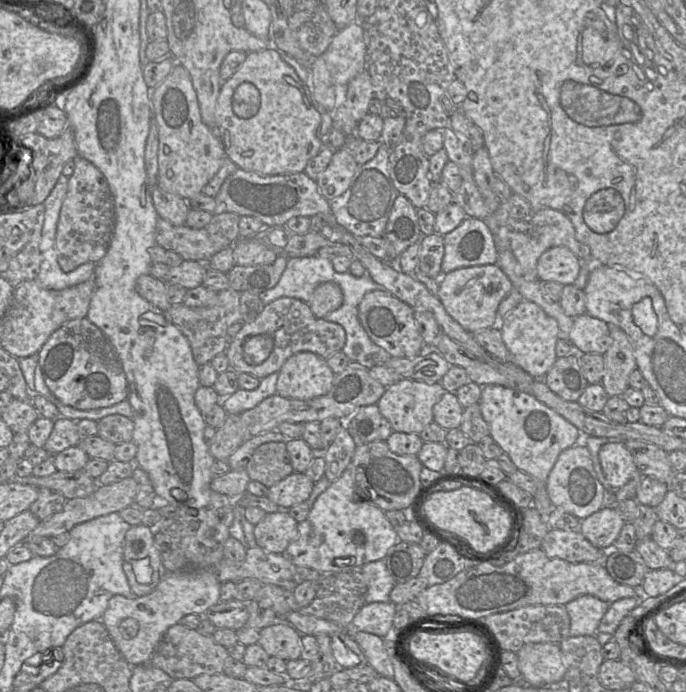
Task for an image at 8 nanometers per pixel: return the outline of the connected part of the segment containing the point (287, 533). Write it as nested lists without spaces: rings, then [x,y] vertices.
[[[288,512],[266,513],[265,517],[254,525],[253,533],[257,546],[265,552],[284,554],[288,545],[298,537],[298,522]]]

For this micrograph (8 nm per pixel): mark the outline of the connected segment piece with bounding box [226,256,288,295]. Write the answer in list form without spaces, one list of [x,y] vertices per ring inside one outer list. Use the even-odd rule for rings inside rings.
[[[277,256],[269,265],[234,266],[227,274],[229,288],[241,293],[248,291],[259,295],[273,288],[286,268],[288,258]]]

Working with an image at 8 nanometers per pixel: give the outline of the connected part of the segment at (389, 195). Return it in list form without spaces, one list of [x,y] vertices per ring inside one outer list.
[[[381,143],[376,155],[368,162],[358,165],[349,187],[340,196],[328,200],[337,221],[354,236],[382,237],[395,199],[400,194],[389,174],[390,150]]]

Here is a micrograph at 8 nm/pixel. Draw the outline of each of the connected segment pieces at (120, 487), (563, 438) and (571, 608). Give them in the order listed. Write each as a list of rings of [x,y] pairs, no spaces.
[[[132,476],[113,484],[98,485],[91,494],[85,497],[68,499],[61,511],[46,520],[40,521],[39,525],[24,539],[23,544],[26,544],[28,547],[28,543],[31,542],[32,539],[51,537],[63,531],[70,531],[74,526],[99,516],[119,512],[134,504],[137,491],[138,484]]]
[[[496,384],[483,386],[479,405],[482,416],[489,425],[490,436],[510,457],[518,470],[539,481],[532,506],[543,517],[547,517],[554,508],[546,489],[548,475],[559,454],[574,446],[579,429],[530,393],[515,388]]]
[[[581,595],[565,604],[565,610],[567,611],[570,618],[570,636],[595,635],[598,625],[610,604],[611,603],[602,601],[592,595]]]

